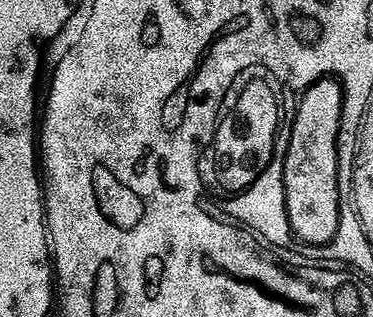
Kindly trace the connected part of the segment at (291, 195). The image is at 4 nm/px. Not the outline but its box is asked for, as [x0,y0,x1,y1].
[282,77,344,247]

